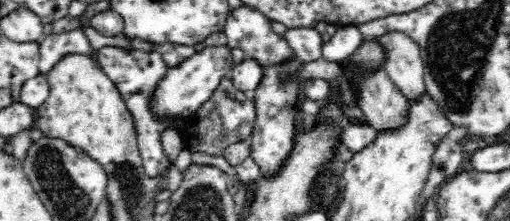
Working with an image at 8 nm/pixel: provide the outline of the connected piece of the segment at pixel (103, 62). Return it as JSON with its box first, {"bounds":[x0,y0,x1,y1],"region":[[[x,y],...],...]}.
{"bounds":[92,46,190,177],"region":[[[105,46],[105,48],[97,50],[92,58],[101,72],[113,81],[133,116],[137,133],[137,146],[142,156],[145,172],[151,177],[160,176],[161,172],[169,166],[169,158],[165,155],[163,144],[161,144],[161,134],[165,130],[178,130],[181,136],[190,120],[188,116],[164,118],[164,116],[159,116],[152,106],[155,98],[154,93],[159,88],[165,74],[168,73],[167,63],[158,51],[141,52],[141,50],[125,50],[125,48],[115,48],[115,46]]]}

